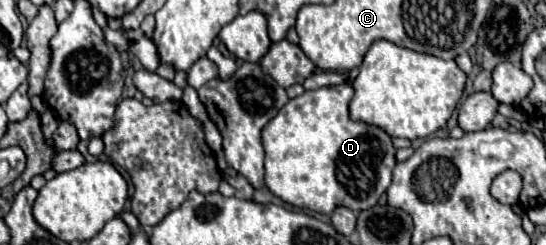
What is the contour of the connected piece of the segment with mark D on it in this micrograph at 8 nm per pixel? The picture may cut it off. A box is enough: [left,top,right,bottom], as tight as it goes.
[265,83,395,213]

